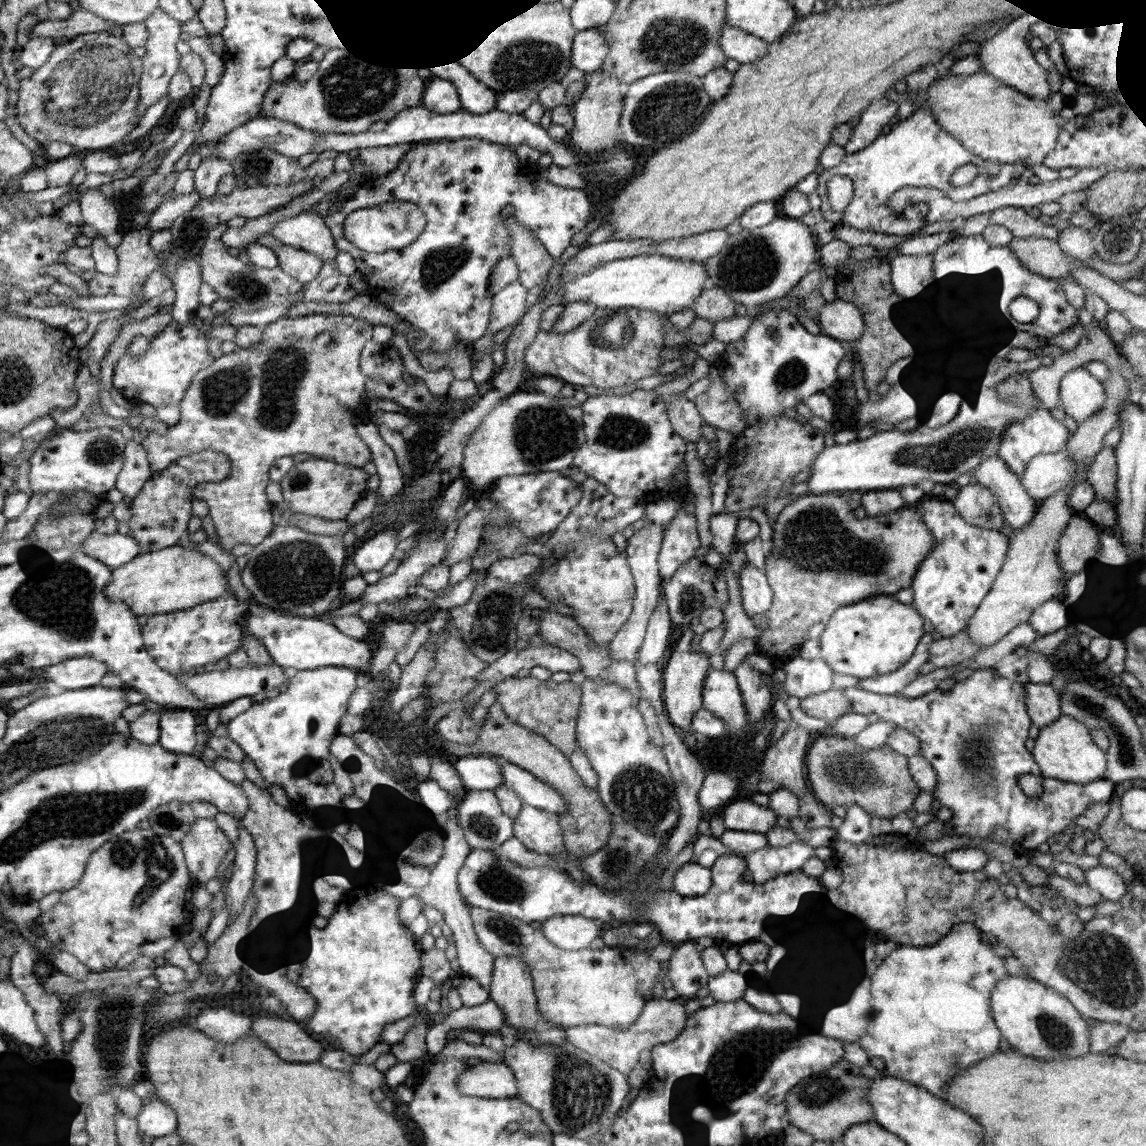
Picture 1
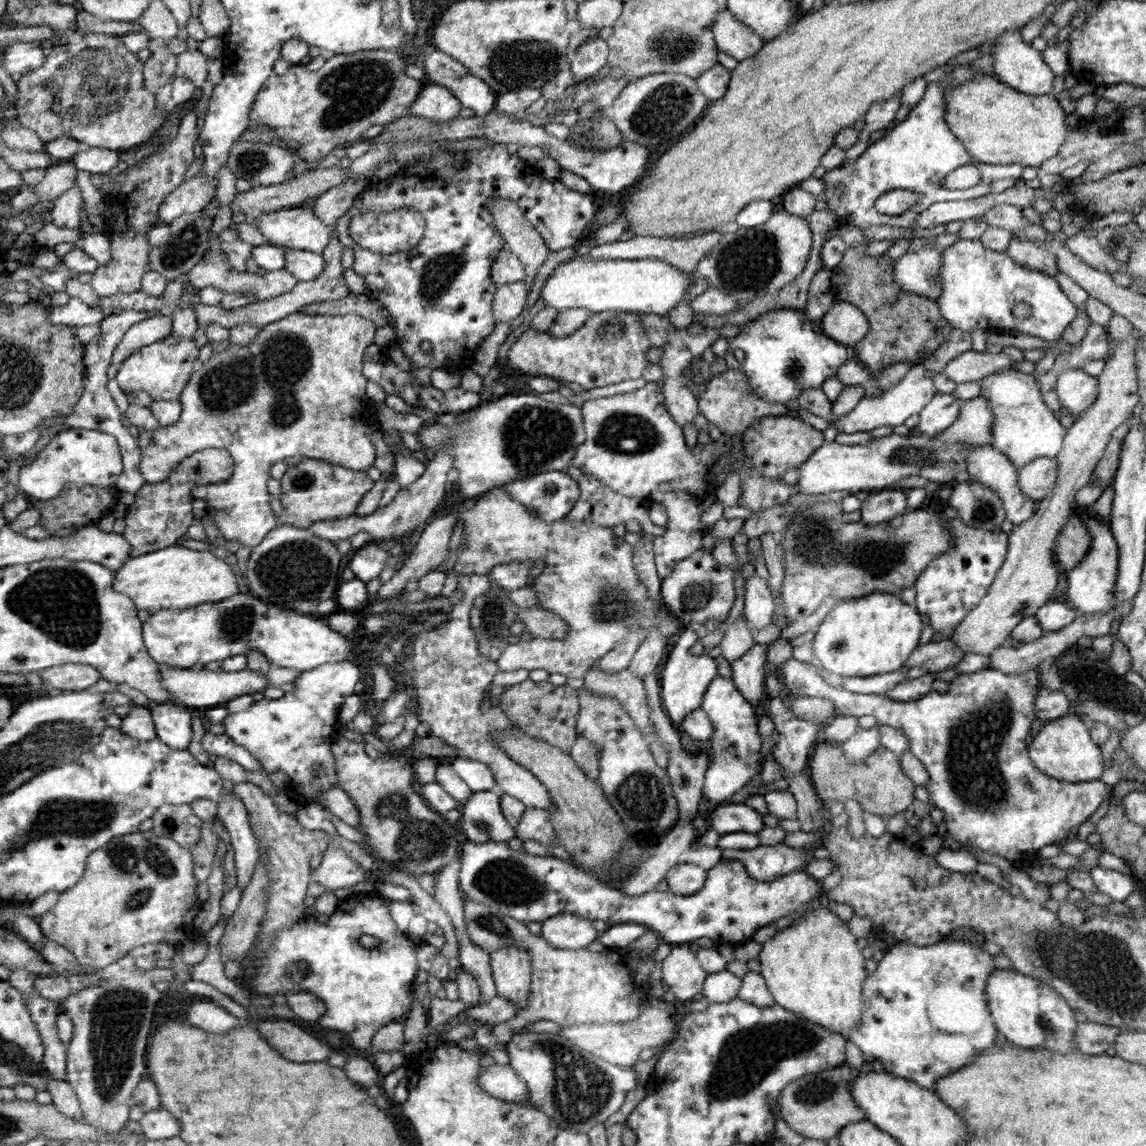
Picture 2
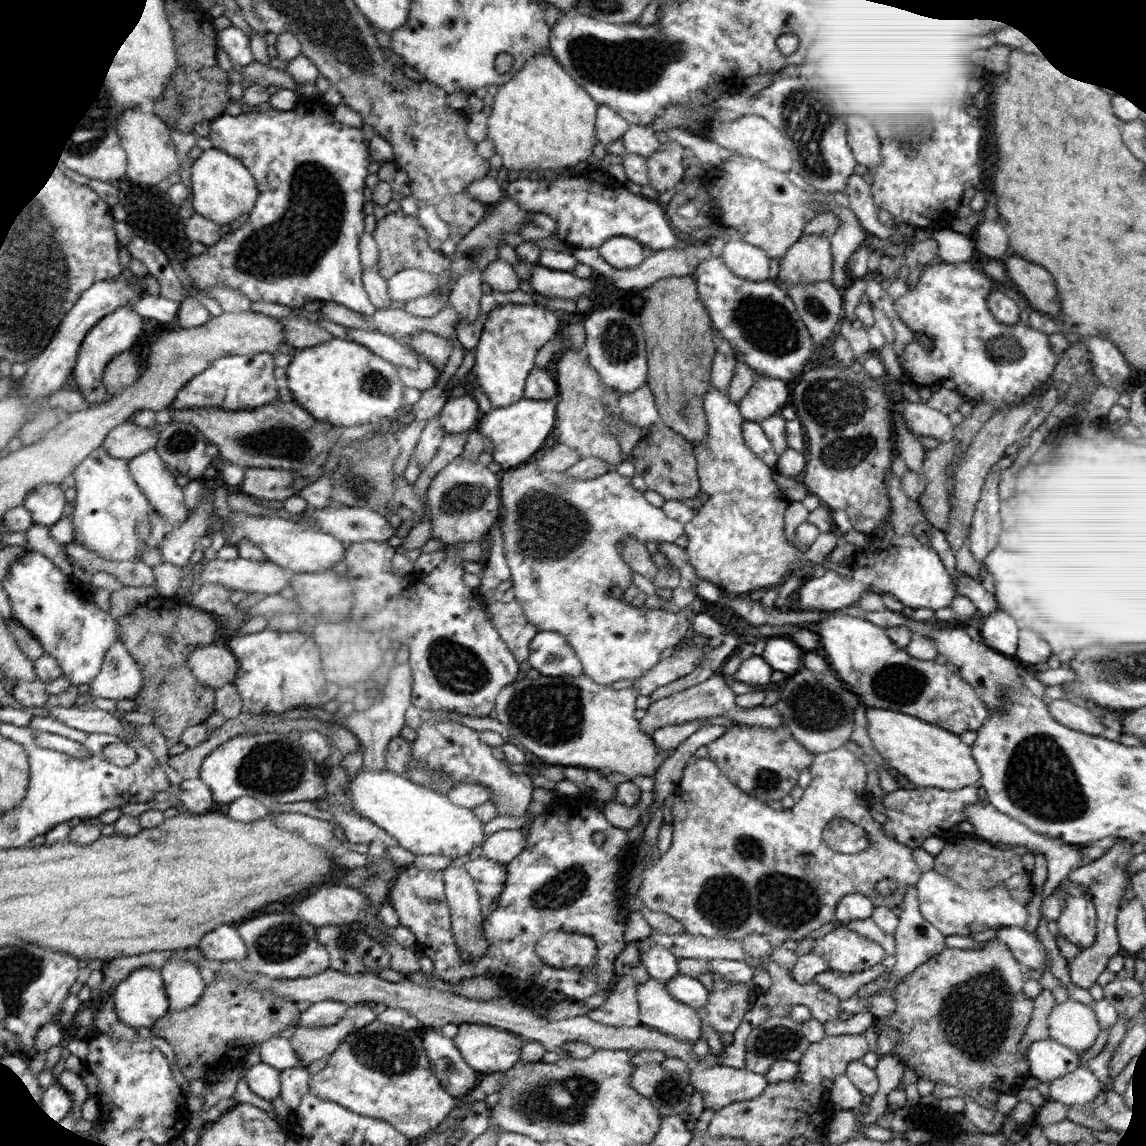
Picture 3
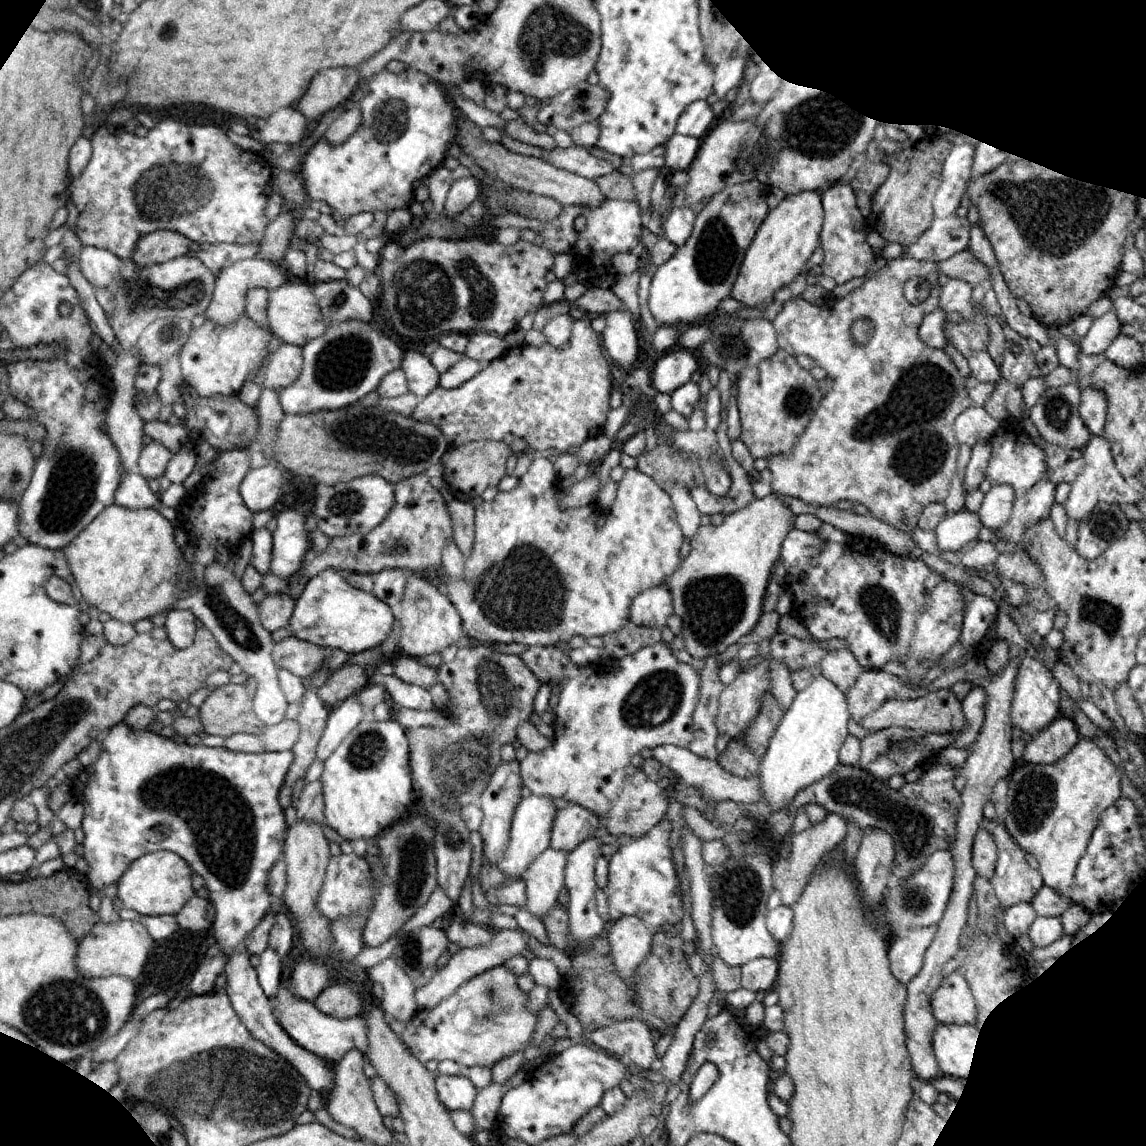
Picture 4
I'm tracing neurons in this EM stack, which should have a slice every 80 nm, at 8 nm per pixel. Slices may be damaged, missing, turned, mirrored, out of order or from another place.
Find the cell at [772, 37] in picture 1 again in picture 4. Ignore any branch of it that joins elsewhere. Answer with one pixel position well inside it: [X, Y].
[959, 1050]

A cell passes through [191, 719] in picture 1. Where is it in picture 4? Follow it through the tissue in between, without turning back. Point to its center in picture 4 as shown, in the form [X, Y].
[678, 152]

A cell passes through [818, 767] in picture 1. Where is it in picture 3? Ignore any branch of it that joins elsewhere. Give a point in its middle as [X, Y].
[403, 242]

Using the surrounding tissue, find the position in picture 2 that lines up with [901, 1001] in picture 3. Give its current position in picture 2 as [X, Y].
[83, 347]

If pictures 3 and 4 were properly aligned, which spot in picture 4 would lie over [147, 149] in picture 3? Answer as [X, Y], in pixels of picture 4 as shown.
[110, 956]

